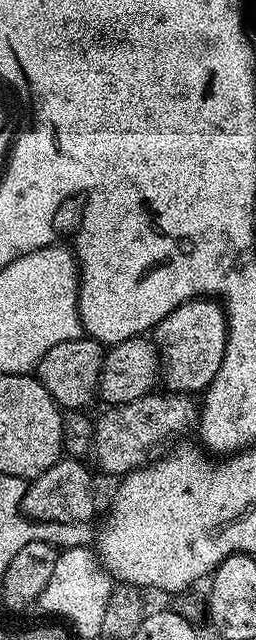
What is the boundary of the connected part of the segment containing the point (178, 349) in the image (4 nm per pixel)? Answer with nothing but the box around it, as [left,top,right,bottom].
[150,297,228,395]

